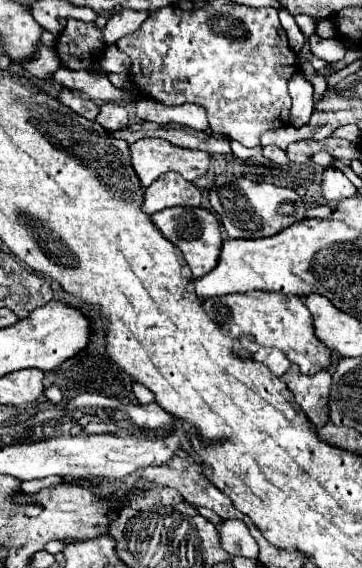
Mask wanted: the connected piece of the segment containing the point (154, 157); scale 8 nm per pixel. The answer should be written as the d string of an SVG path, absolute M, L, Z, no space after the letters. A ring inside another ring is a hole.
M144 138L130 144L130 156L140 186L148 188L156 178L166 172L178 172L182 178L194 182L208 170L210 154L172 146L166 140Z

